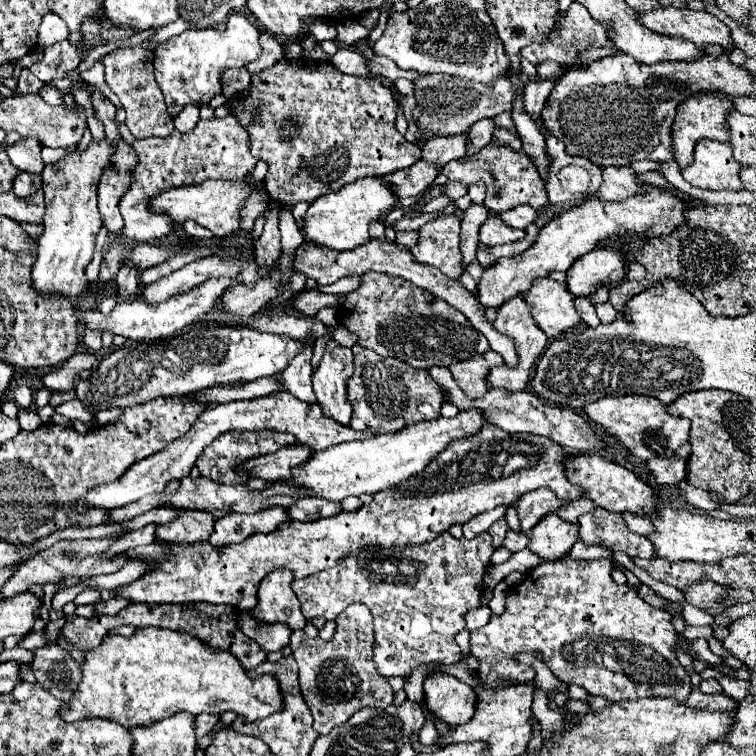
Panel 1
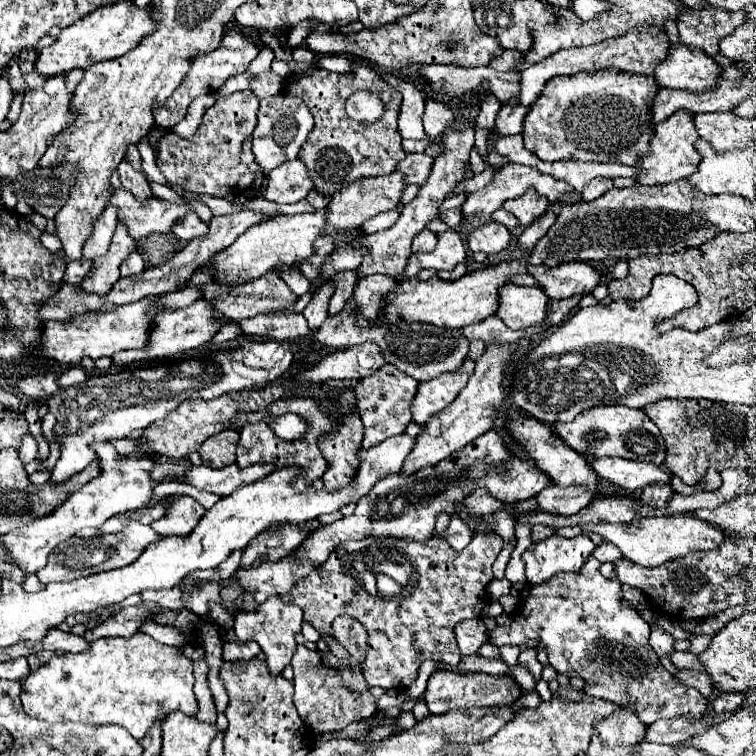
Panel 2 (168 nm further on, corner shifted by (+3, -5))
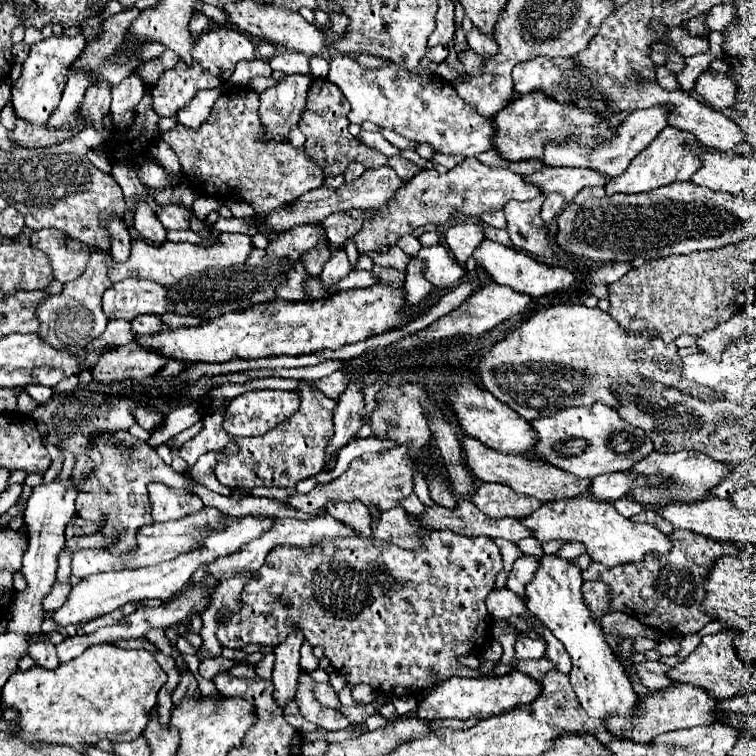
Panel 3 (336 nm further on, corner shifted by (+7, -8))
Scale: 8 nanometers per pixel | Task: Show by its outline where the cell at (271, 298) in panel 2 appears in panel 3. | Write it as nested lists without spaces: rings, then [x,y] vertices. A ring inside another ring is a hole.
[[[122,280],[104,292],[104,312],[110,320],[134,320],[140,314],[174,314],[170,290],[150,280]]]

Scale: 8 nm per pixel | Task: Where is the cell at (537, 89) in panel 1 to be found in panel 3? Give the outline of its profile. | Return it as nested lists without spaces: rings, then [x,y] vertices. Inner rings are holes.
[[[336,56],[330,60],[328,80],[346,96],[352,108],[348,112],[352,124],[362,124],[366,120],[374,122],[380,128],[394,130],[418,144],[430,142],[434,152],[440,154],[478,156],[480,152],[494,148],[494,118],[486,118],[464,104],[448,82],[442,82],[430,72],[410,72],[396,64],[368,70],[350,56]]]

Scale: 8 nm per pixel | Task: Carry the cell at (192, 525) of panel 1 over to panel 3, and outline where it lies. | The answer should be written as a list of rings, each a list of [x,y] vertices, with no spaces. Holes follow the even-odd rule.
[[[150,484],[150,504],[152,504],[152,520],[166,522],[166,520],[180,520],[192,512],[200,512],[204,508],[202,500],[196,494],[188,492],[174,492],[162,484]]]

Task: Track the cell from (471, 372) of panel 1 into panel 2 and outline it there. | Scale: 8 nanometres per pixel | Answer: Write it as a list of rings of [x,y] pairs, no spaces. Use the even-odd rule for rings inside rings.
[[[464,361],[458,369],[420,383],[418,393],[414,395],[412,401],[412,421],[422,425],[432,415],[446,409],[466,387],[472,371],[474,371],[474,361]]]

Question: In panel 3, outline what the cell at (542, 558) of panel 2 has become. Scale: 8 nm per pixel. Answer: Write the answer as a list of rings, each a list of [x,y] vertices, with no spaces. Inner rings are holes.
[[[544,554],[538,560],[538,570],[534,572],[534,578],[526,584],[526,606],[536,618],[542,620],[544,626],[552,630],[552,634],[564,644],[566,652],[570,654],[570,684],[586,714],[598,720],[606,720],[612,716],[632,718],[636,712],[638,696],[634,696],[632,684],[622,666],[616,662],[614,652],[610,650],[600,626],[592,624],[590,612],[582,600],[580,586],[582,570],[572,560],[564,560],[558,554]]]

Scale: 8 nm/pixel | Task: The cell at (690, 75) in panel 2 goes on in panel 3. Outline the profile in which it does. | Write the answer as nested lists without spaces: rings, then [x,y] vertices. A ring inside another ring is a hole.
[[[706,68],[694,82],[694,92],[712,108],[730,108],[736,100],[736,86],[724,72]]]

